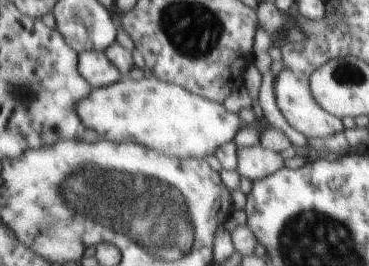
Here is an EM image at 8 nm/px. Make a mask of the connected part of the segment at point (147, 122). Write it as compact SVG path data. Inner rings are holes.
M154 75L144 77L142 80L123 77L113 85L94 88L86 98L82 99L82 102L78 103L76 112L83 127L96 132L96 139L107 140L116 144L131 141L182 160L214 155L215 150L221 149L226 143L233 142L239 133L239 129L244 126L239 115L227 111L223 104L205 99L202 95L190 92L179 84L158 80Z

